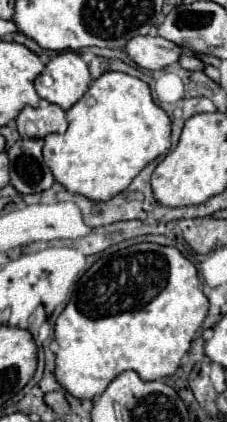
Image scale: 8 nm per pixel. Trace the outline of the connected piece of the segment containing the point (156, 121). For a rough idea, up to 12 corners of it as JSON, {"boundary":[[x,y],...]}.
{"boundary":[[104,72],[44,138],[68,192],[110,200],[170,148],[146,82]]}

